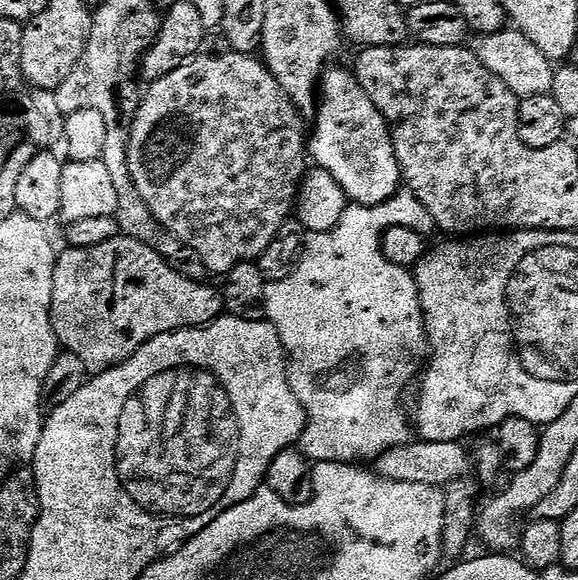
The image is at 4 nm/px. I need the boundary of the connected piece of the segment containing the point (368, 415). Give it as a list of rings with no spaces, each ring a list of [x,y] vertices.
[[[350,204],[345,208],[342,220],[330,232],[307,235],[304,254],[300,257],[300,263],[296,265],[296,271],[290,276],[286,276],[286,280],[269,282],[266,288],[264,313],[267,321],[271,322],[273,328],[280,333],[280,343],[284,345],[288,367],[288,383],[294,396],[300,401],[306,419],[304,431],[300,434],[298,449],[312,464],[317,462],[360,464],[363,463],[363,458],[375,460],[390,448],[404,445],[410,438],[410,422],[409,419],[408,422],[404,419],[404,414],[400,411],[400,397],[403,396],[404,389],[411,384],[412,377],[416,374],[416,345],[419,342],[423,343],[426,338],[424,313],[413,271],[398,264],[390,264],[390,260],[386,260],[386,256],[382,256],[380,241],[388,231],[389,225],[387,223],[380,225],[380,213],[381,211],[376,208]]]

